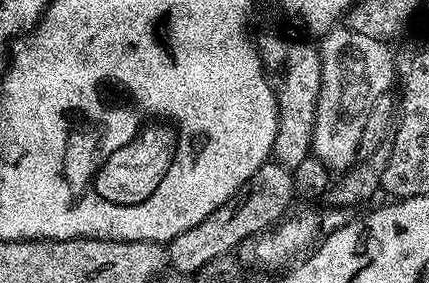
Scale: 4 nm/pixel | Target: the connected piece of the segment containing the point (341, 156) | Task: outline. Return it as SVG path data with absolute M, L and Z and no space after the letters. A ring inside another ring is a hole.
M338 25L320 40L321 88L315 113L312 158L333 173L344 173L359 159L361 134L371 121L381 96L393 83L393 55L388 42L363 37L350 27Z

